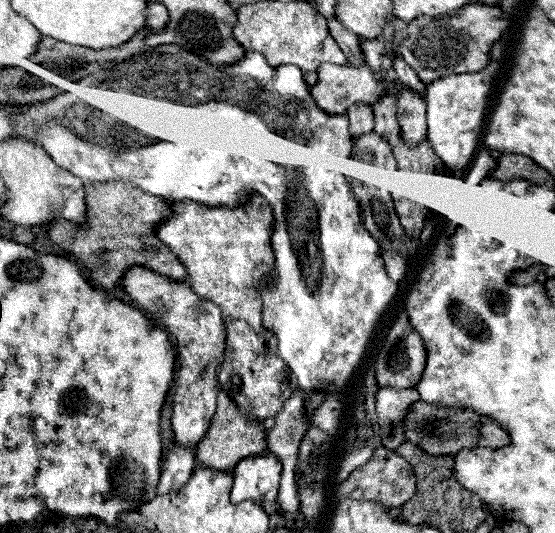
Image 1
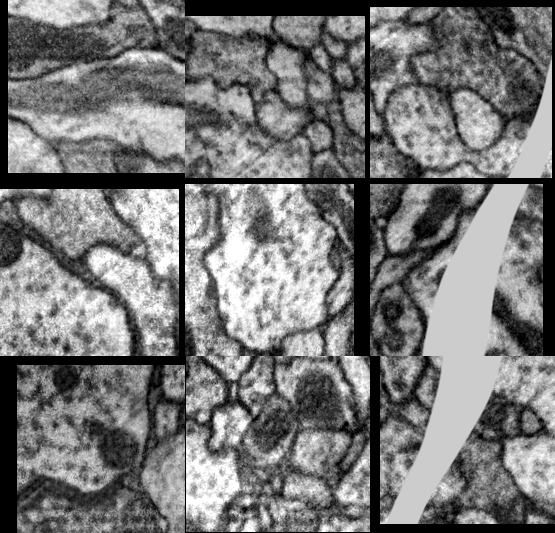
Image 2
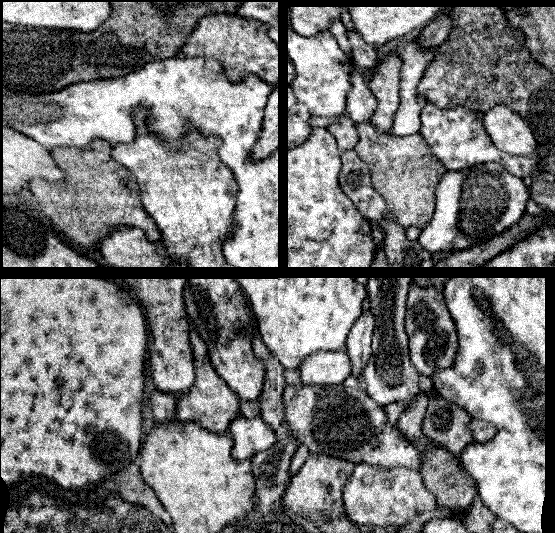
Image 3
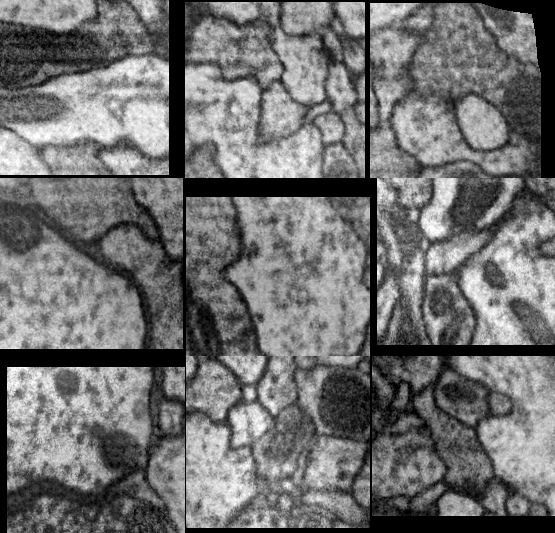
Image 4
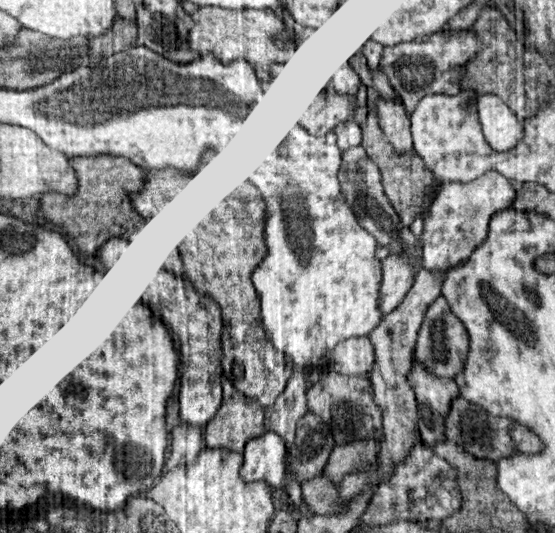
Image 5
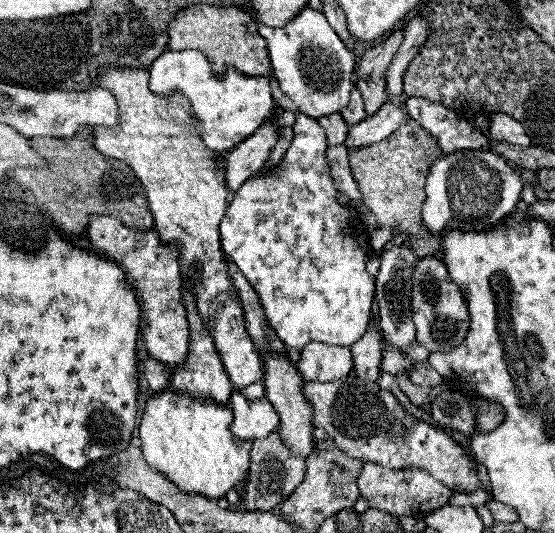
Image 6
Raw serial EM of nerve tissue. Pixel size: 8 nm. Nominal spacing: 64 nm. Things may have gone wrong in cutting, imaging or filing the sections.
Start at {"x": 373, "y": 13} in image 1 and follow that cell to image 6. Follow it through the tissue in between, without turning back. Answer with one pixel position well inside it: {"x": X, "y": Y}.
{"x": 275, "y": 5}

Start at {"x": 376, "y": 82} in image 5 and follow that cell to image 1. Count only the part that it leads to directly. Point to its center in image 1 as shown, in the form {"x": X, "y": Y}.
{"x": 407, "y": 75}

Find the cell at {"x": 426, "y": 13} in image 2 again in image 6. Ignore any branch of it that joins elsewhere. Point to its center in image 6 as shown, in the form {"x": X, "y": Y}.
{"x": 416, "y": 35}

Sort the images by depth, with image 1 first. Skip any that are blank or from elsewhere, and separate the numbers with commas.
1, 5, 2, 4, 3, 6

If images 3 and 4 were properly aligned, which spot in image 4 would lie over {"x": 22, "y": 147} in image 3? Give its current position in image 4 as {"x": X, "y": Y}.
{"x": 2, "y": 142}

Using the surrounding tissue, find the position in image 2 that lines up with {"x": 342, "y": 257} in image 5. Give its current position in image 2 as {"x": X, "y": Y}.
{"x": 301, "y": 250}

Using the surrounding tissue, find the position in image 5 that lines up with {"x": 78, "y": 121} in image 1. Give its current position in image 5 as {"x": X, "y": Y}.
{"x": 69, "y": 107}

